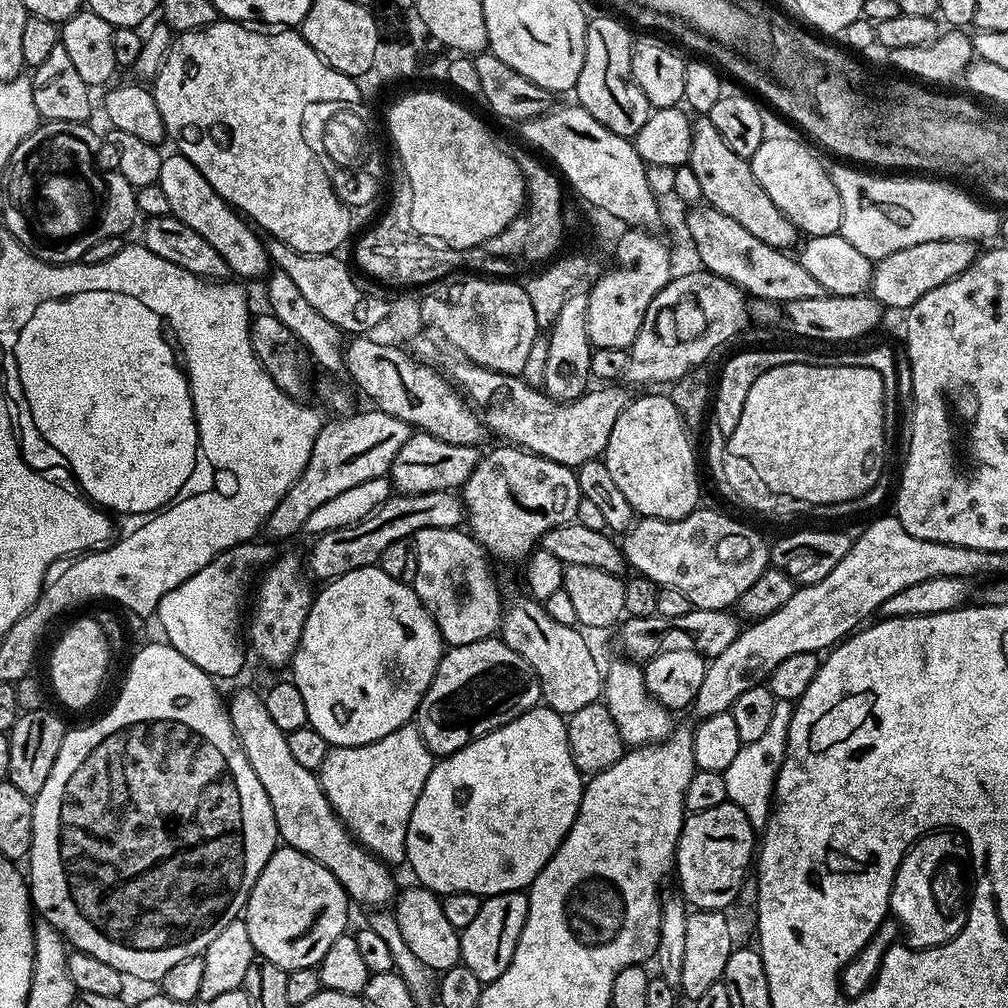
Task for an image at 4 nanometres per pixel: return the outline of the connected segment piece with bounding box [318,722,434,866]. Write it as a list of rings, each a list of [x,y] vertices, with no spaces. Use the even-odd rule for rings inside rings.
[[[409,722],[394,730],[394,734],[386,734],[386,738],[378,738],[357,748],[333,747],[326,762],[322,762],[318,775],[330,806],[354,839],[385,864],[397,866],[396,864],[405,863],[406,830],[410,826],[410,814],[414,814],[418,794],[422,794],[426,778],[430,778],[433,763],[433,754],[426,746],[422,734],[417,730],[415,723]]]

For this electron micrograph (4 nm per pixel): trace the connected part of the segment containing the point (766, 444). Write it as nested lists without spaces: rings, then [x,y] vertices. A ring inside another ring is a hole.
[[[783,364],[777,368],[766,370],[754,386],[750,386],[750,394],[746,398],[746,406],[742,406],[742,418],[738,418],[738,426],[734,426],[734,434],[726,437],[726,448],[734,454],[739,454],[747,463],[754,466],[759,478],[770,486],[771,491],[790,492],[794,496],[805,497],[808,505],[850,502],[879,482],[885,475],[884,471],[884,387],[882,378],[874,370],[862,366],[846,366],[845,364]]]

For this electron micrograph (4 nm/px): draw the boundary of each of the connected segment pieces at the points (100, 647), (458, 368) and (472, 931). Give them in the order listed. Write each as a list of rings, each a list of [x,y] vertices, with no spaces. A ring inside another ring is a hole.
[[[99,619],[76,620],[60,636],[60,641],[52,648],[52,688],[56,696],[68,708],[88,708],[96,700],[100,687],[104,684],[104,675],[108,672],[108,636],[102,630]]]
[[[463,358],[457,361],[450,371],[450,379],[460,395],[476,409],[491,435],[493,432],[509,445],[519,446],[573,470],[603,457],[606,442],[610,442],[610,430],[614,430],[618,414],[622,414],[630,399],[627,387],[596,386],[578,399],[562,403],[552,400],[539,387],[528,385],[520,376],[486,370]]]
[[[523,891],[503,892],[481,899],[474,922],[460,932],[460,963],[465,964],[484,985],[497,980],[510,966],[527,913],[528,897]]]

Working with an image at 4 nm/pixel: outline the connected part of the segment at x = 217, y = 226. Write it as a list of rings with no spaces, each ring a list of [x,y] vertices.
[[[179,154],[165,155],[159,184],[170,201],[171,215],[176,216],[210,242],[225,259],[228,271],[233,277],[245,276],[248,280],[256,280],[269,271],[268,250],[261,233],[216,193],[214,186],[206,182],[206,178],[198,170],[198,166],[190,162],[190,158]]]

